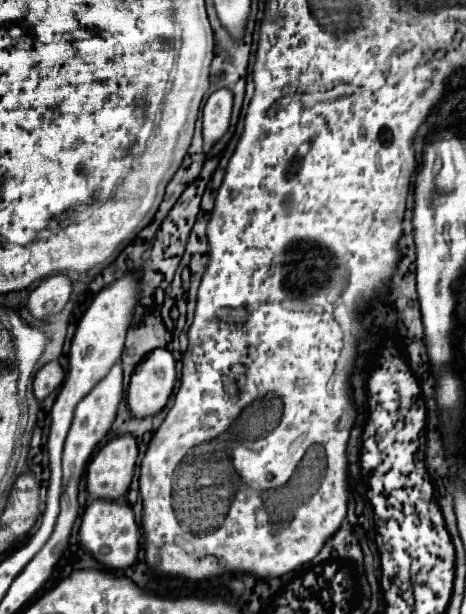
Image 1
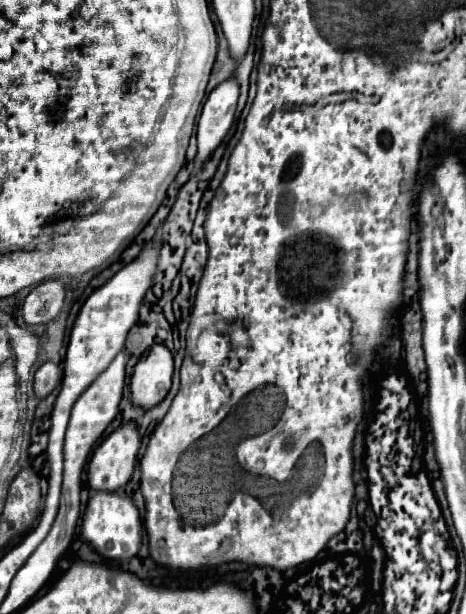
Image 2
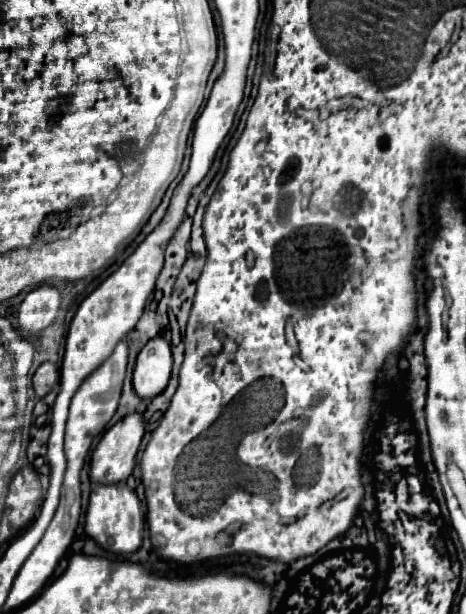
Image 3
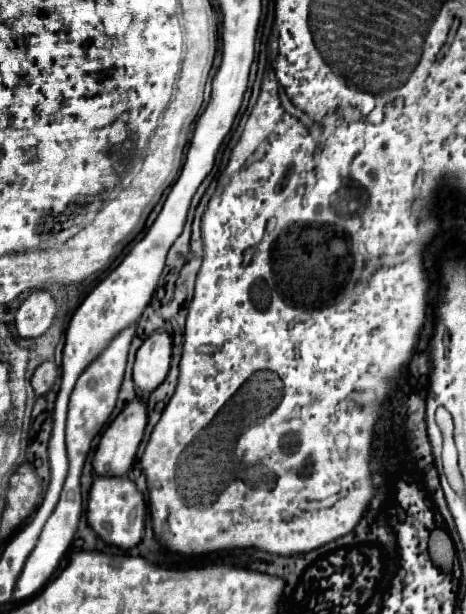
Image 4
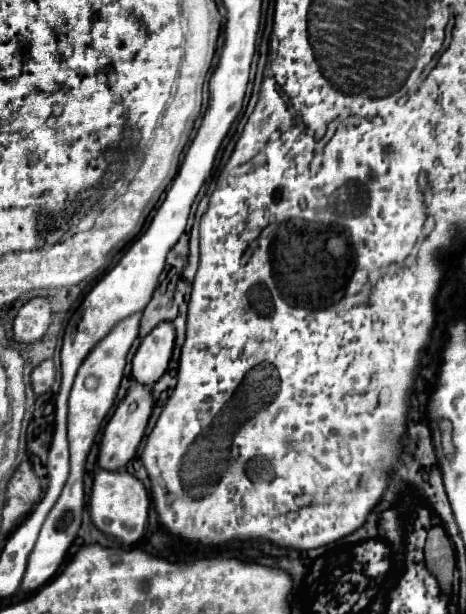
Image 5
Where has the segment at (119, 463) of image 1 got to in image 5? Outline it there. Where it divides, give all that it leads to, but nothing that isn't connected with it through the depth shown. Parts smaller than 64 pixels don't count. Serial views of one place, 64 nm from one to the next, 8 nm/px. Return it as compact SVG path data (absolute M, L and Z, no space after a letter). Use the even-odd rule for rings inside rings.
M132 382L126 396L120 400L120 404L116 406L112 418L108 420L108 424L104 428L104 436L102 436L102 444L100 444L100 456L98 456L98 464L104 470L122 468L136 454L136 448L138 448L138 444L140 444L142 436L144 436L144 430L146 430L148 418L152 414L152 408L154 408L152 386Z

